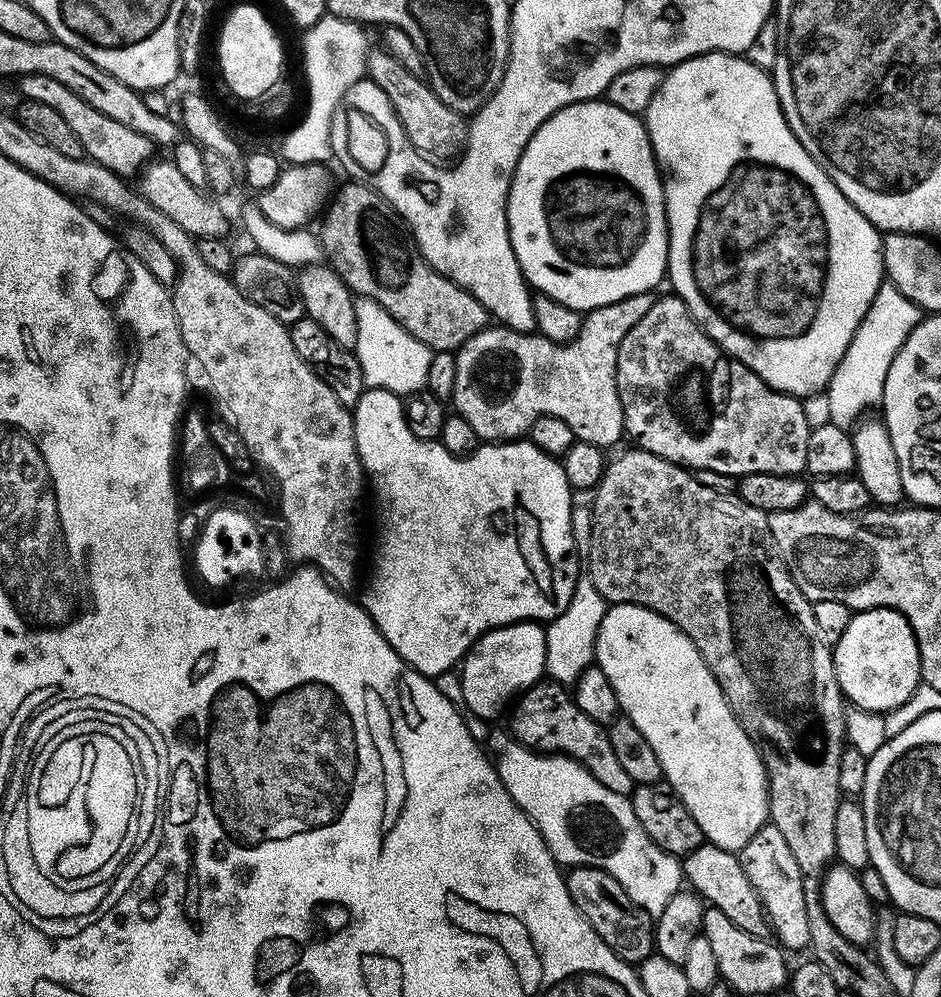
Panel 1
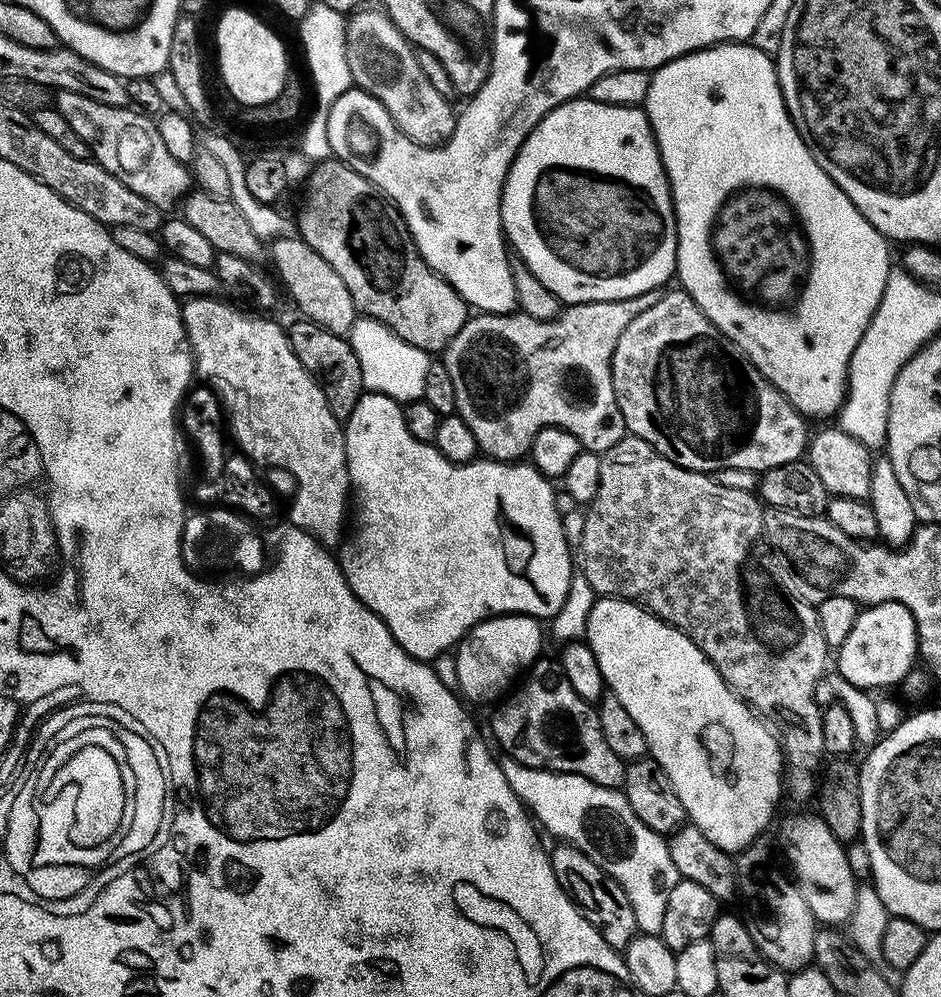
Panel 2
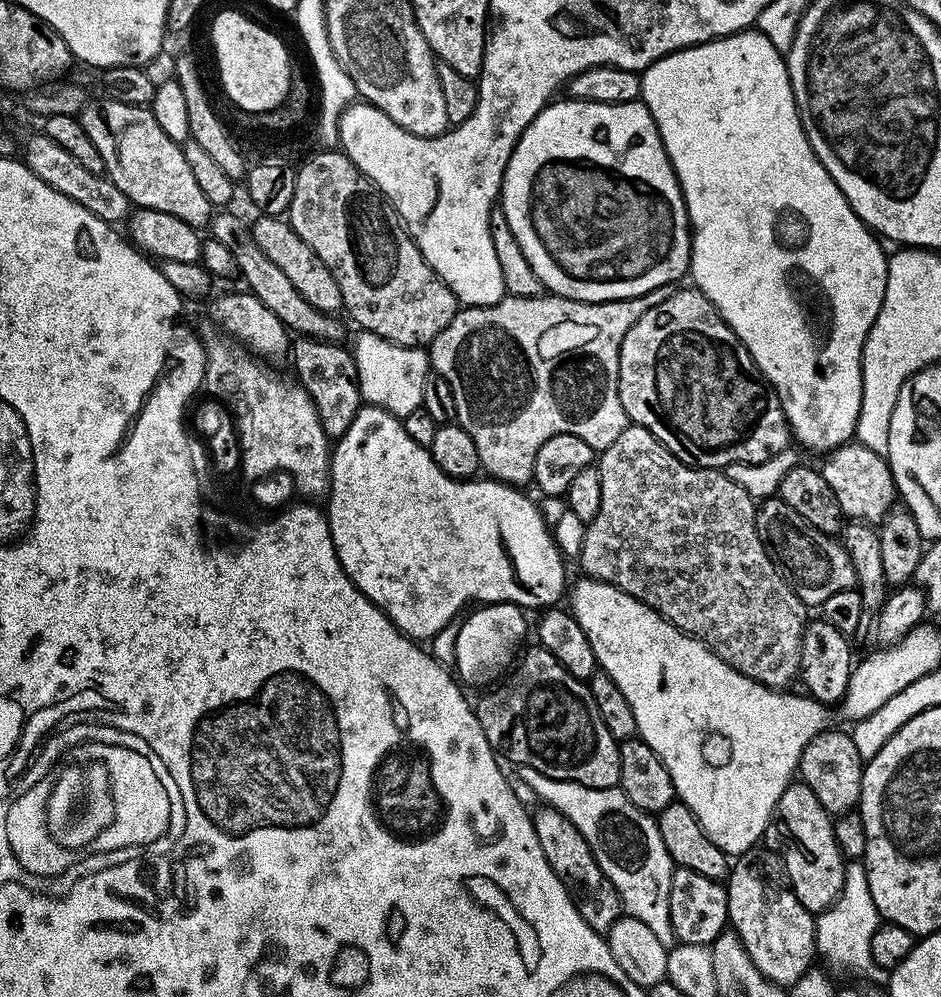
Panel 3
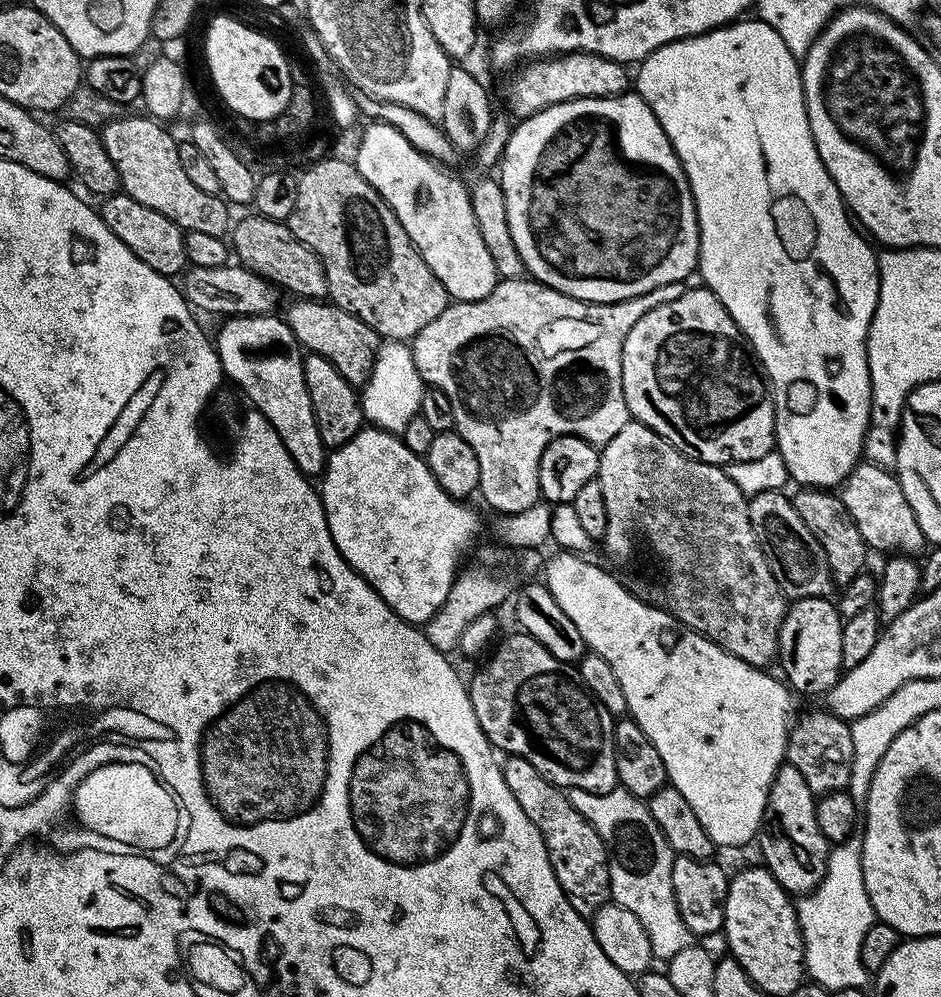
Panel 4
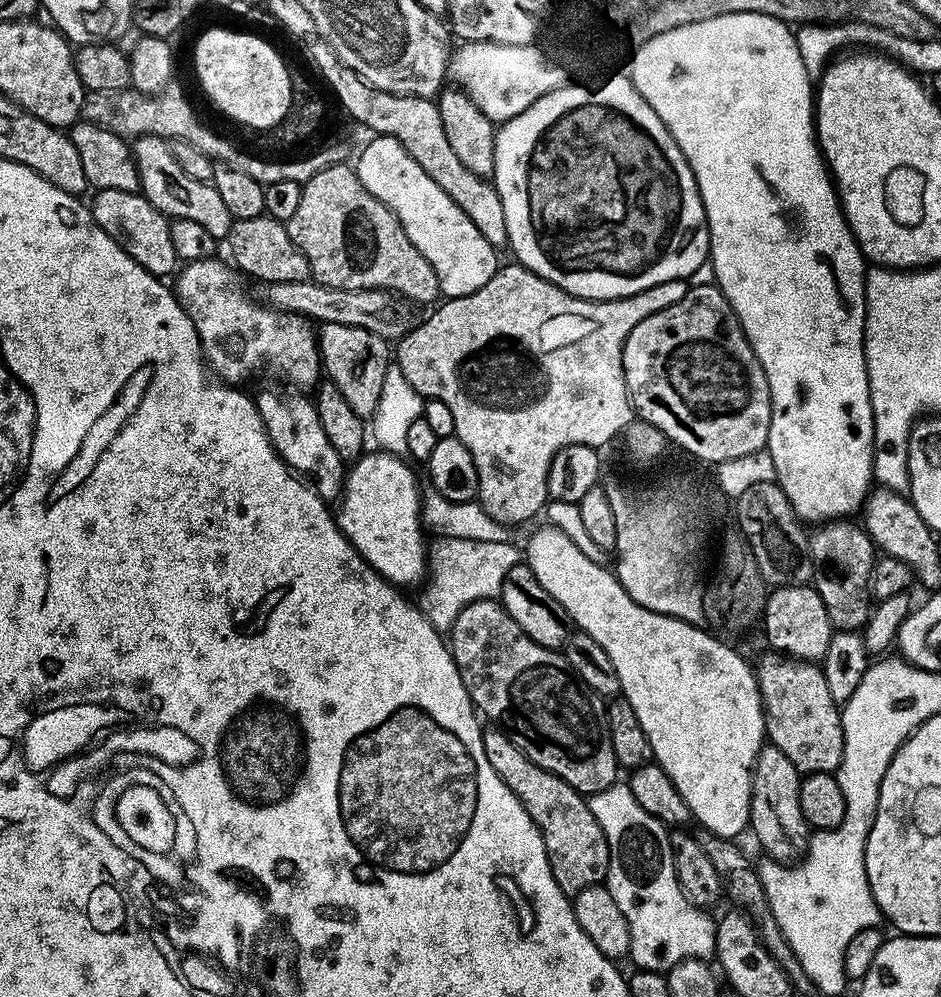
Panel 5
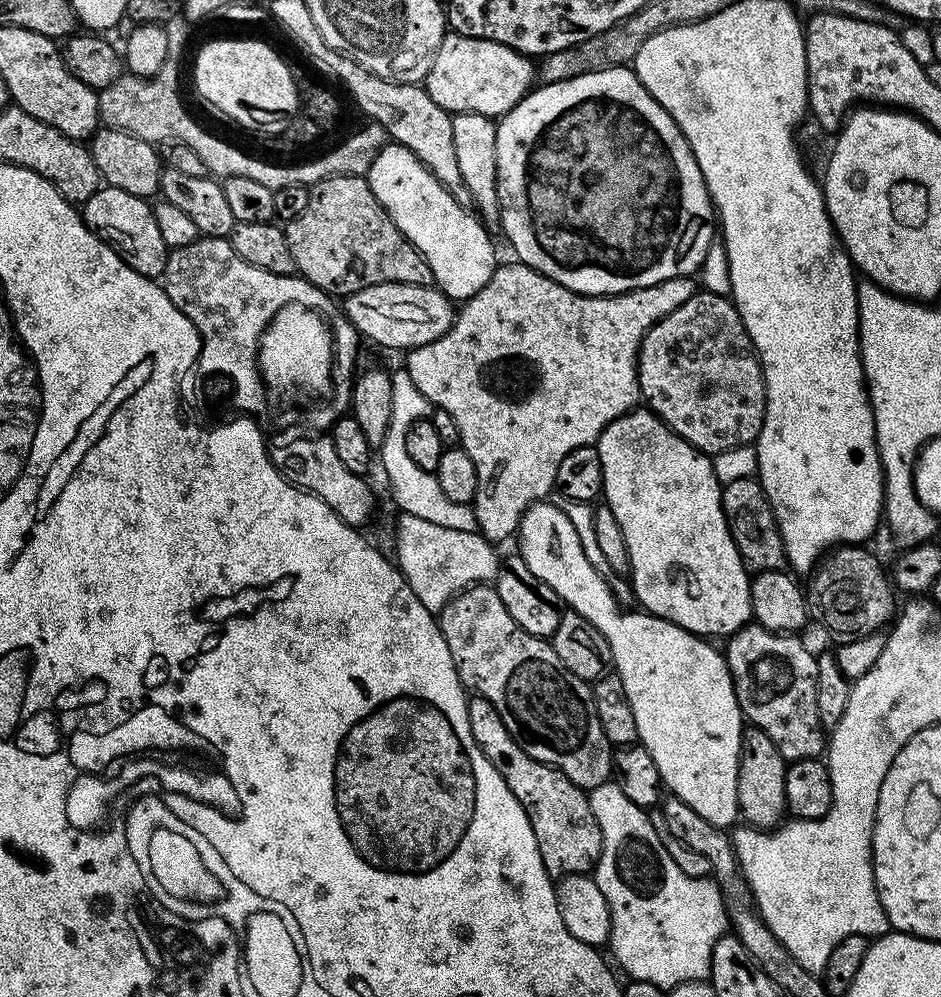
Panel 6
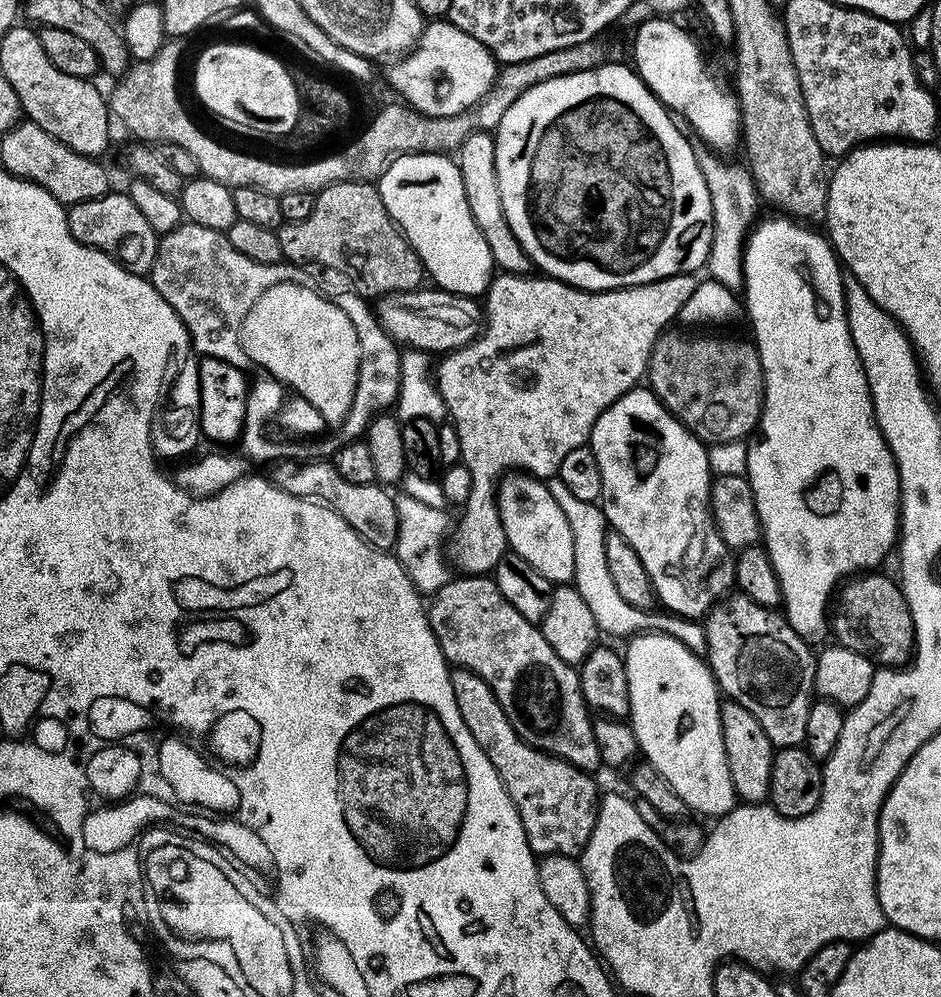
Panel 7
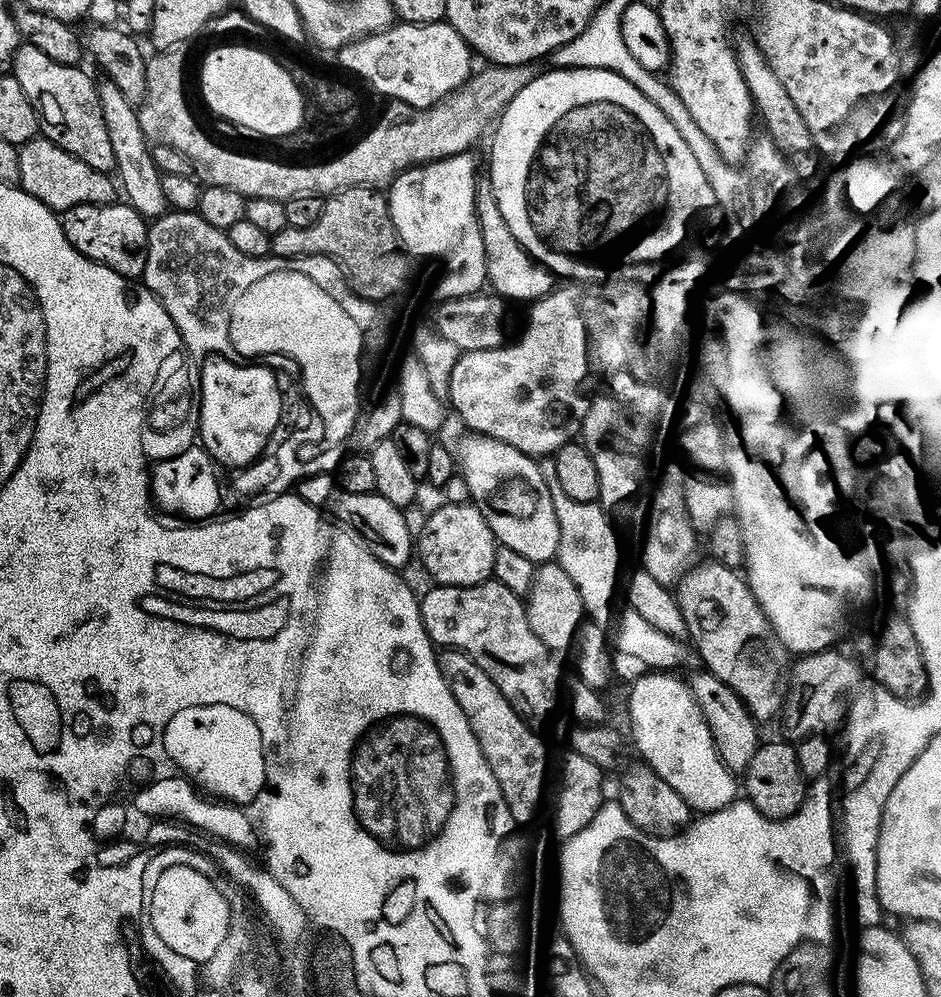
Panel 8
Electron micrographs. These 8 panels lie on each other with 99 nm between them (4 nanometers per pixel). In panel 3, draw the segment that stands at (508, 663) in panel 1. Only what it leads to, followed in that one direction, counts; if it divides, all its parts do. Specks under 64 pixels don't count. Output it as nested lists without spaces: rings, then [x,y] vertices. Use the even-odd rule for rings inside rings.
[[[485,604],[475,610],[477,612],[469,611],[459,621],[460,629],[458,630],[454,672],[465,685],[467,685],[466,683],[473,684],[474,687],[483,689],[485,686],[499,681],[509,671],[510,665],[517,655],[516,647],[523,642],[524,635],[530,632],[530,624],[528,628],[528,620],[524,617],[527,616],[525,609],[516,604]]]

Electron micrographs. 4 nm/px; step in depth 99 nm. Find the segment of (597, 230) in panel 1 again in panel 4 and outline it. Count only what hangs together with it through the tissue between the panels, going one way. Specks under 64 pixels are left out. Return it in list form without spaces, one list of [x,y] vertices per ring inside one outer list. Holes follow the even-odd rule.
[[[639,94],[607,96],[606,98],[582,98],[555,104],[535,112],[532,116],[523,117],[520,124],[511,129],[504,154],[498,161],[498,179],[506,194],[506,218],[510,222],[510,235],[514,237],[514,246],[522,254],[522,262],[530,273],[531,279],[566,294],[570,298],[589,300],[591,304],[613,304],[638,294],[646,294],[658,286],[679,284],[687,281],[691,272],[697,271],[700,263],[700,223],[696,217],[696,203],[680,165],[678,154],[658,118],[650,110]]]

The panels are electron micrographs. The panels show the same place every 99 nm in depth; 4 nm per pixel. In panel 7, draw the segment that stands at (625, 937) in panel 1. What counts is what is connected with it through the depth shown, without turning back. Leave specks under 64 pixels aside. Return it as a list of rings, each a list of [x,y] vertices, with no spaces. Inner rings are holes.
[[[453,667],[451,674],[450,686],[454,686],[458,714],[462,714],[466,730],[474,734],[474,742],[482,746],[482,754],[490,758],[490,766],[494,766],[504,789],[510,794],[533,853],[541,857],[579,857],[596,825],[598,795],[593,777],[565,760],[531,748],[506,718],[494,690],[490,690],[478,674],[458,667]]]

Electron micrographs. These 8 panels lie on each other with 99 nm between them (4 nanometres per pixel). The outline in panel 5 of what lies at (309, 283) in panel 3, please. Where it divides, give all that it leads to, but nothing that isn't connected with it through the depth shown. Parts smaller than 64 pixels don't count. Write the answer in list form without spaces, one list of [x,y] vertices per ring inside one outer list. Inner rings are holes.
[[[265,214],[258,218],[233,220],[226,237],[227,244],[228,252],[232,255],[231,263],[245,277],[248,275],[253,276],[256,280],[261,280],[261,285],[302,282],[309,279],[308,263],[302,250],[298,250],[298,246],[294,246],[294,242],[290,242],[287,227],[281,221],[275,220],[273,216]]]

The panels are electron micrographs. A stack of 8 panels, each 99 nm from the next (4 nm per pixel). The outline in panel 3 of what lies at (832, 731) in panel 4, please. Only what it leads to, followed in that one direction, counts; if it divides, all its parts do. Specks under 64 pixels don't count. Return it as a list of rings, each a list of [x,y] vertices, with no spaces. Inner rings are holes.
[[[825,730],[818,733],[804,747],[800,755],[798,776],[803,784],[814,790],[814,798],[822,802],[826,811],[837,817],[844,812],[853,811],[859,805],[866,762],[858,754],[858,746],[854,746],[852,737],[847,731],[832,731]]]

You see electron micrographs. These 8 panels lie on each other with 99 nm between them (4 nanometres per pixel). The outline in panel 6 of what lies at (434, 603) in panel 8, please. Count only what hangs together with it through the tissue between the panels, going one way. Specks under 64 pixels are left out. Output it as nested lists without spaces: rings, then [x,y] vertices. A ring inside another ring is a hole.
[[[487,583],[474,584],[466,591],[459,592],[438,613],[438,623],[442,638],[446,638],[446,646],[450,646],[450,658],[454,658],[454,670],[460,683],[469,693],[486,698],[486,702],[498,710],[506,730],[520,743],[522,750],[530,754],[530,758],[556,768],[566,774],[574,786],[585,790],[597,788],[612,780],[614,745],[606,738],[602,722],[598,722],[592,684],[570,674],[545,637],[530,634],[518,626],[518,622],[510,618],[510,610],[506,610],[502,598],[498,598],[495,587]]]

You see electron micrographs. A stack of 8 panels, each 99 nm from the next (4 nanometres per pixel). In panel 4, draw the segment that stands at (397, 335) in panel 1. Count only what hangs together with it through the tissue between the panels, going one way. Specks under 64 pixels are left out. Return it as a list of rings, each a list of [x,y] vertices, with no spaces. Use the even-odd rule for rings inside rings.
[[[399,340],[381,343],[370,378],[362,385],[360,405],[365,421],[384,432],[403,434],[408,419],[420,411],[425,387],[424,379],[418,374],[418,366],[414,366],[414,354],[408,344]]]

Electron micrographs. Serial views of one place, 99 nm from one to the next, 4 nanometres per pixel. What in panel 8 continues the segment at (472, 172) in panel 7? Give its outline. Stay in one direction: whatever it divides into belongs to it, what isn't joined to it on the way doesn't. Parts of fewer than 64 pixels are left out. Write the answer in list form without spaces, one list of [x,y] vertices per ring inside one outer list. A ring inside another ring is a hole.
[[[480,182],[476,186],[476,217],[482,234],[482,250],[486,254],[487,283],[492,284],[491,291],[505,301],[528,300],[535,302],[549,296],[557,287],[557,277],[543,264],[533,258],[514,238],[502,210],[498,210],[498,198],[494,198],[491,183]]]

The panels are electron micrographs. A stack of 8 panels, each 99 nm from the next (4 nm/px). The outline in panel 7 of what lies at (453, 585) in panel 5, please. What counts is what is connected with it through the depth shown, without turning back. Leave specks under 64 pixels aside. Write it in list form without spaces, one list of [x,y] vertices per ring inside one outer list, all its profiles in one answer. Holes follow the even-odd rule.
[[[403,494],[395,497],[398,514],[398,534],[394,545],[396,560],[406,570],[412,585],[421,594],[436,592],[450,579],[450,560],[446,555],[446,541],[450,536],[447,511],[444,508],[426,506],[418,502],[418,498],[410,498]]]

